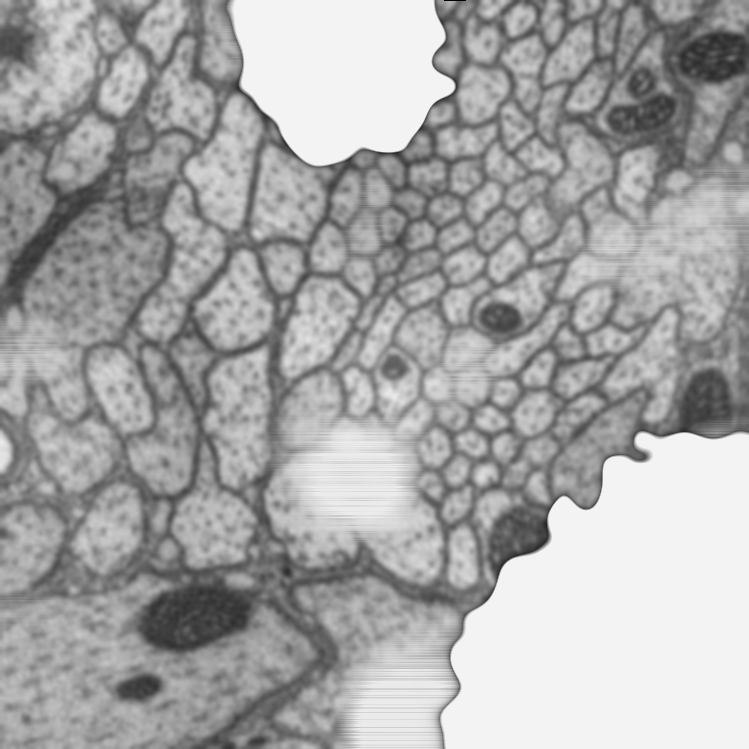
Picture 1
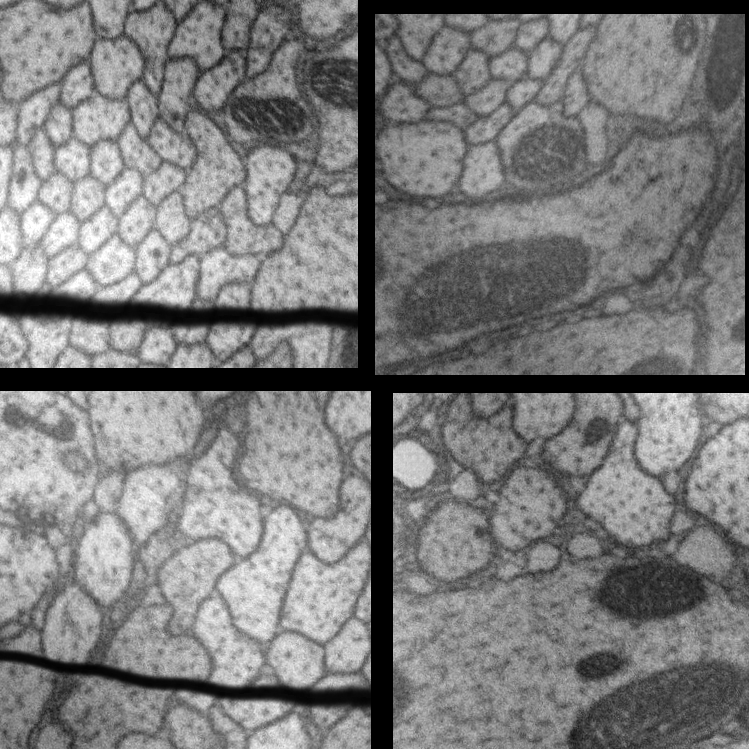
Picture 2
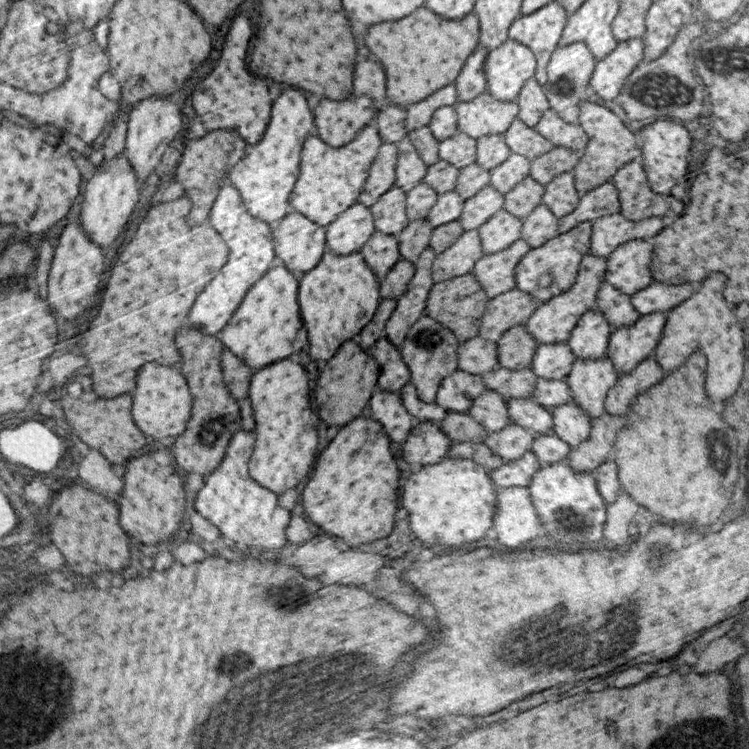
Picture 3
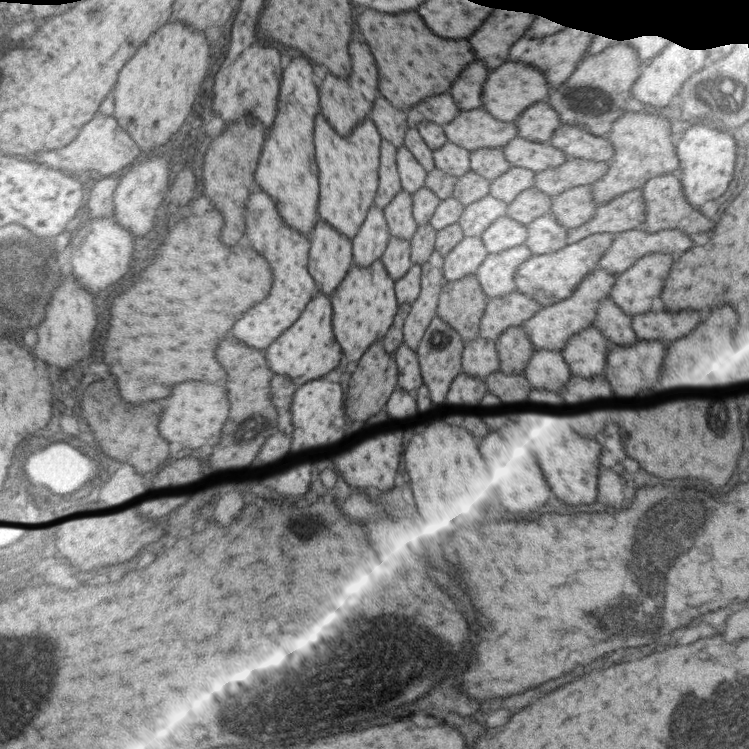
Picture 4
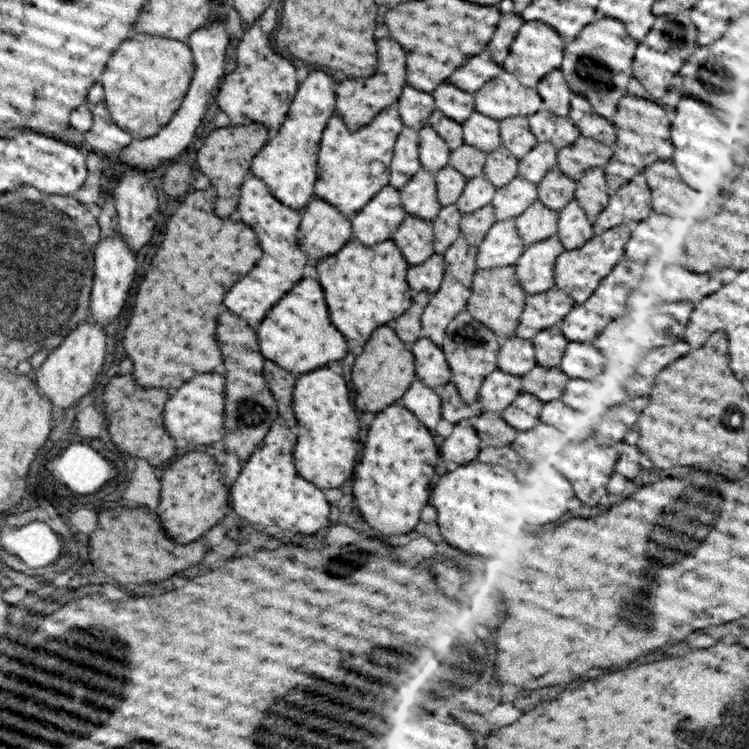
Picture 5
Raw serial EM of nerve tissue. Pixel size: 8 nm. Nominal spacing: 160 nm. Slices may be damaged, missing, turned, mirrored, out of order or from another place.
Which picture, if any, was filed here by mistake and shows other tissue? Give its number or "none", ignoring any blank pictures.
none

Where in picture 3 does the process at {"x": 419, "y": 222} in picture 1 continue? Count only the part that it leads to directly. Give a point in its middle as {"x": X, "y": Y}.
{"x": 448, "y": 208}

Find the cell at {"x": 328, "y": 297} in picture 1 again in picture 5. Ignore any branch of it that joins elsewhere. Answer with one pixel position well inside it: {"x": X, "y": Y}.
{"x": 364, "y": 288}

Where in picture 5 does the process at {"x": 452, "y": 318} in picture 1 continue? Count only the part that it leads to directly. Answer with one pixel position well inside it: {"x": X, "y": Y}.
{"x": 534, "y": 271}

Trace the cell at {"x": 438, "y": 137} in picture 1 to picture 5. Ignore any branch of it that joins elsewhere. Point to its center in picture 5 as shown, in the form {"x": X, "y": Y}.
{"x": 503, "y": 97}

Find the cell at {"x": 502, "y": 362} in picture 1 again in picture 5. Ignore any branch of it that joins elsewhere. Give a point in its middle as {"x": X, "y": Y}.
{"x": 583, "y": 324}

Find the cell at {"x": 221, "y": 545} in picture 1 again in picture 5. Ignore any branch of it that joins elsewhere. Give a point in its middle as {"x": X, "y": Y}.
{"x": 268, "y": 492}

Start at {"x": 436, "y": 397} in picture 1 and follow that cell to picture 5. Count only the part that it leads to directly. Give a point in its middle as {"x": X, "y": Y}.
{"x": 515, "y": 357}

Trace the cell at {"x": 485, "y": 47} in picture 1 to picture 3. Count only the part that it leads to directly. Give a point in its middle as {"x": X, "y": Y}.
{"x": 496, "y": 6}

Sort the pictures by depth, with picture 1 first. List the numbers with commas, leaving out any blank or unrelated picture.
1, 2, 3, 4, 5

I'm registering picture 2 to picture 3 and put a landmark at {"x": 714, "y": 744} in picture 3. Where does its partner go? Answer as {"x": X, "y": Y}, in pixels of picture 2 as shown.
{"x": 701, "y": 370}

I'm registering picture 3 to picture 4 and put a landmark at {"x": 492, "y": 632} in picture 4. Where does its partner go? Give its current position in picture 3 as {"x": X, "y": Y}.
{"x": 491, "y": 648}

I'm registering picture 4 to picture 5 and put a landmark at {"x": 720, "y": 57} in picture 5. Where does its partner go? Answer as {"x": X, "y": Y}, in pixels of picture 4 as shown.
{"x": 745, "y": 66}

